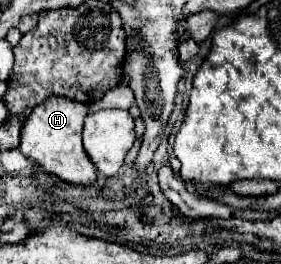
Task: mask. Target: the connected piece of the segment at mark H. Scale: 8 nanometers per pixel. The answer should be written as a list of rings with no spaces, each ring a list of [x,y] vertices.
[[[47,99],[45,103],[37,105],[33,113],[23,121],[21,131],[21,153],[33,159],[45,173],[71,183],[71,185],[95,185],[97,183],[97,169],[89,163],[83,143],[81,143],[81,129],[83,119],[87,117],[87,105],[71,101],[71,99]]]

